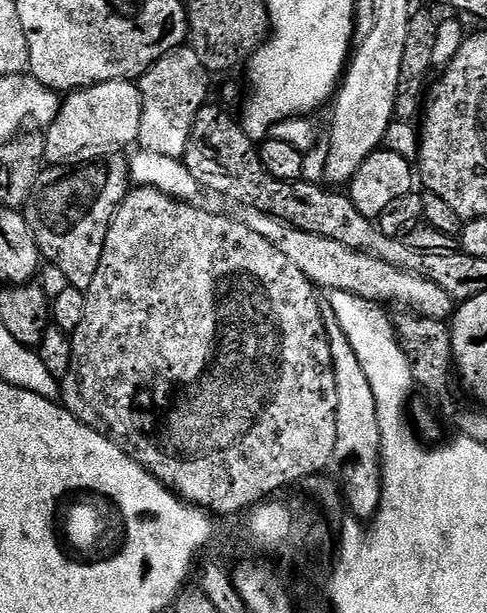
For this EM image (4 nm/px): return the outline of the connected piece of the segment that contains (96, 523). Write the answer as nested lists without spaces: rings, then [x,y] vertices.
[[[67,487],[67,491],[59,491],[59,495],[55,495],[55,503],[51,503],[51,543],[55,543],[63,563],[72,563],[74,567],[100,567],[102,563],[115,563],[115,559],[127,551],[127,539],[131,539],[131,527],[127,527],[127,515],[123,515],[123,507],[119,507],[119,499],[115,499],[115,495],[99,491],[99,487]]]

